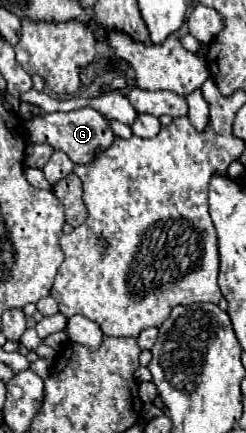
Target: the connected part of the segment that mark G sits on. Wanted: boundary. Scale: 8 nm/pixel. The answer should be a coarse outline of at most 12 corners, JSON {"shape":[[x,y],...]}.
{"shape":[[89,106],[25,123],[29,143],[91,164],[115,140],[109,118]]}

